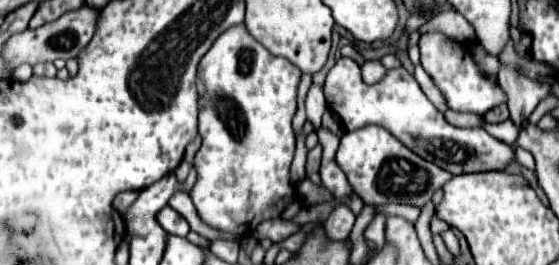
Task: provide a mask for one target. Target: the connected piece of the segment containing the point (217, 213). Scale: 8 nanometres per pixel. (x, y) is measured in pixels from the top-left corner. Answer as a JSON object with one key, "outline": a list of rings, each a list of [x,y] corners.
{"outline":[[[245,24],[227,28],[207,50],[197,66],[199,82],[199,134],[203,144],[195,156],[197,182],[189,196],[201,220],[213,228],[251,234],[263,220],[279,218],[283,208],[295,200],[295,188],[289,180],[289,166],[295,152],[295,134],[291,120],[297,110],[297,86],[301,70],[285,58],[273,56],[247,30]]]}

